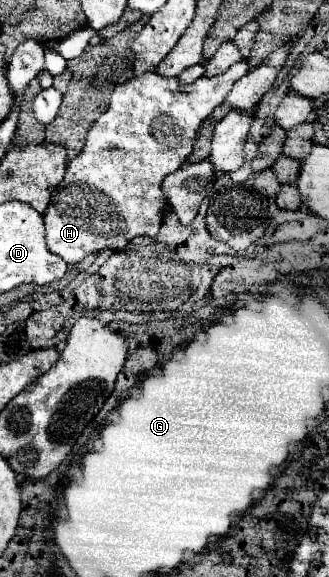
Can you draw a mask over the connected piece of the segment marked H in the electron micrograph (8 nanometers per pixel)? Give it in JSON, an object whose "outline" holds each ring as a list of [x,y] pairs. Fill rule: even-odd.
{"outline":[[[241,60],[225,74],[213,78],[201,76],[189,86],[181,86],[177,78],[161,78],[157,72],[133,76],[129,82],[117,86],[111,94],[107,112],[101,114],[87,132],[85,148],[73,160],[69,160],[65,180],[53,192],[51,204],[43,214],[49,250],[61,256],[67,264],[77,264],[89,252],[99,252],[105,248],[123,250],[135,236],[157,236],[167,208],[167,200],[161,190],[163,178],[175,172],[187,160],[187,156],[193,152],[201,122],[225,102],[231,86],[247,72],[249,64],[247,60]]]}

